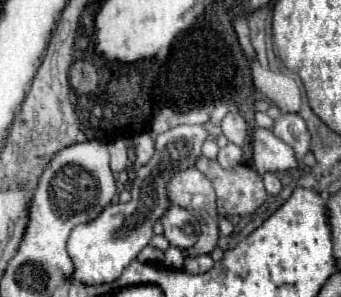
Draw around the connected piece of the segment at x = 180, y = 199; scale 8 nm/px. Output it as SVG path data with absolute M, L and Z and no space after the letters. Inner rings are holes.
M185 169L177 173L169 185L171 203L183 205L187 211L201 217L201 235L199 241L187 249L189 257L211 253L217 247L219 221L215 207L215 189L211 181L199 169Z

